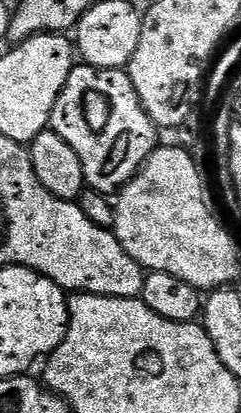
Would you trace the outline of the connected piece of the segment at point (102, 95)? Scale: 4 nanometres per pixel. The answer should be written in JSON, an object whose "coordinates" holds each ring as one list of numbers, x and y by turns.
{"coordinates":[[75,66,68,82,64,82,52,110,49,131,60,134,60,138,76,150,80,166,84,166,87,185,107,194,117,193,137,176,160,136,152,118,142,108,129,71,89,66]]}

